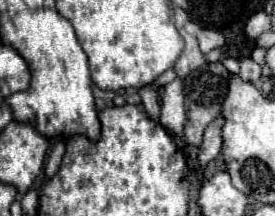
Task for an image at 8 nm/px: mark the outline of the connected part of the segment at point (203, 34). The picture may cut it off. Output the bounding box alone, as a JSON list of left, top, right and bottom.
[197,29,225,53]

